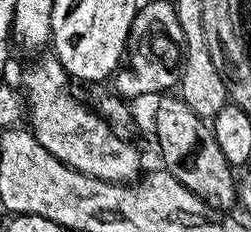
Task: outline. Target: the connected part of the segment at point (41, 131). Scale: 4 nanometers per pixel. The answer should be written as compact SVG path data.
M50 53L43 59L36 60L23 73L20 87L28 108L28 121L30 117L28 127L34 132L36 141L40 141L40 145L44 145L44 149L48 149L52 157L88 177L124 184L137 180L138 170L143 170L144 167L139 148L134 148L122 136L124 134L103 119L85 98L77 99L70 86L72 80L62 67L61 61Z

